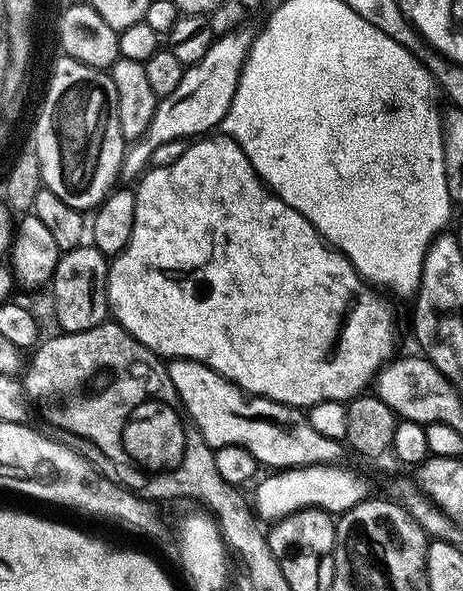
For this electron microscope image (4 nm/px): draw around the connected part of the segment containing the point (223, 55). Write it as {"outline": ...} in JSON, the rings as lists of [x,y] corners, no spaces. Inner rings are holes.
{"outline":[[[245,23],[236,26],[228,33],[221,33],[213,40],[207,53],[194,65],[187,66],[178,86],[170,95],[161,98],[155,107],[154,116],[146,131],[138,140],[129,144],[120,165],[119,180],[126,185],[133,184],[151,164],[155,148],[170,143],[173,139],[194,139],[209,134],[223,122],[226,111],[233,101],[238,79],[244,69],[245,59],[250,55],[252,44],[257,37],[257,30]]]}

